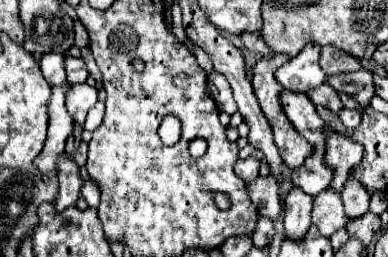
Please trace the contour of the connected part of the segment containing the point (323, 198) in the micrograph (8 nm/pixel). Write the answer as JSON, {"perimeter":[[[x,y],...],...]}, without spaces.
{"perimeter":[[[323,190],[313,200],[313,224],[317,226],[319,234],[325,238],[331,238],[333,232],[339,228],[345,228],[347,214],[343,212],[343,202],[335,192]]]}

